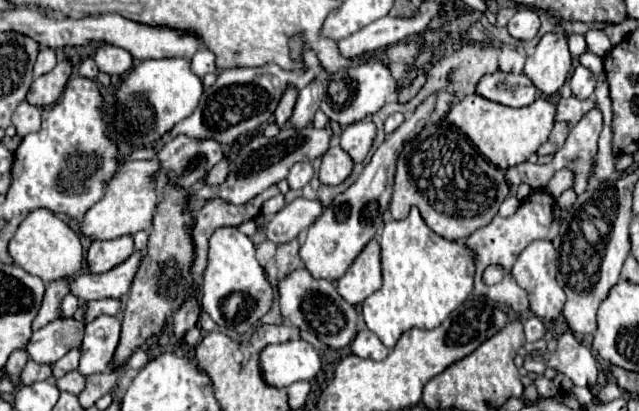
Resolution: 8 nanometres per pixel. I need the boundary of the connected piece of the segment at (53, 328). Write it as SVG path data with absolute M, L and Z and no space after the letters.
M56 319L42 327L40 331L34 331L26 351L32 361L36 363L56 363L60 357L64 357L70 349L78 349L84 337L84 323L76 319Z

